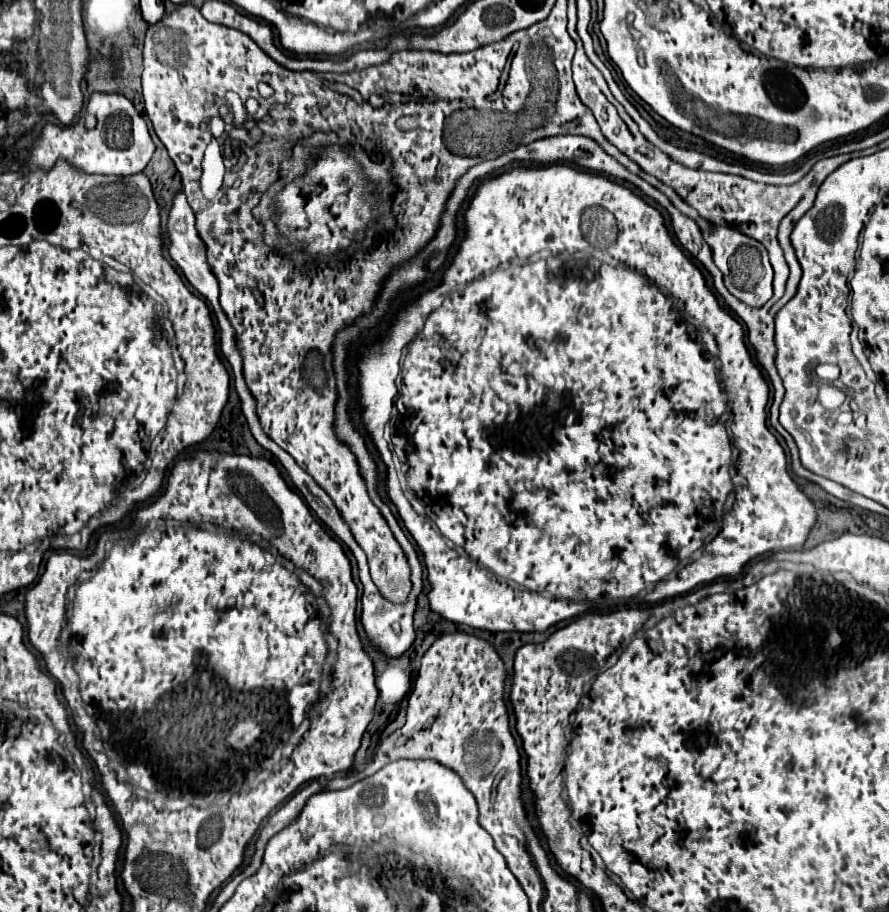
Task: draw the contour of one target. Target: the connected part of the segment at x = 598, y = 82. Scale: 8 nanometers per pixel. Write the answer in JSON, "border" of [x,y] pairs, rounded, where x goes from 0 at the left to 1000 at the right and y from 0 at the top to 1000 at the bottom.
{"border":[[[648,45],[648,60],[646,60],[646,93],[650,100],[652,111],[668,124],[673,137],[677,139],[679,150],[693,159],[702,170],[706,170],[713,179],[720,181],[722,188],[736,192],[738,196],[742,196],[745,201],[749,201],[751,205],[756,205],[767,220],[772,220],[776,227],[781,227],[790,240],[794,240],[801,247],[810,247],[817,245],[826,251],[830,251],[832,255],[855,264],[862,275],[866,273],[877,273],[875,262],[873,262],[873,253],[877,242],[889,234],[889,229],[893,225],[898,225],[900,218],[907,216],[907,205],[911,205],[911,201],[893,201],[893,203],[862,203],[862,201],[850,201],[844,196],[837,196],[832,192],[819,192],[819,190],[799,190],[799,188],[790,188],[790,185],[776,185],[769,183],[767,179],[758,177],[756,172],[747,170],[747,166],[742,166],[740,161],[736,161],[733,157],[727,157],[727,152],[722,152],[722,146],[718,144],[718,137],[709,130],[709,126],[702,122],[702,117],[686,106],[684,102],[677,100],[677,93],[682,93],[677,82],[670,82],[668,78],[657,78],[657,82],[650,82],[650,71],[666,71],[666,67],[659,63],[655,47]]]}

